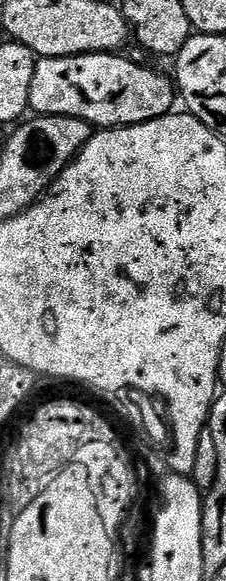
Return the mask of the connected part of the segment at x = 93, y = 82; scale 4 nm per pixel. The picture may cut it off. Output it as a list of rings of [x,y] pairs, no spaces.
[[[83,53],[80,57],[38,58],[33,87],[29,87],[30,112],[44,117],[81,119],[99,129],[118,129],[164,117],[176,108],[177,86],[166,72],[154,73],[147,65],[119,56],[123,55]]]

